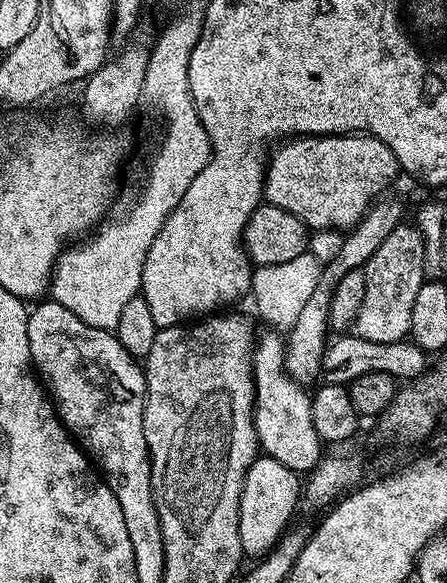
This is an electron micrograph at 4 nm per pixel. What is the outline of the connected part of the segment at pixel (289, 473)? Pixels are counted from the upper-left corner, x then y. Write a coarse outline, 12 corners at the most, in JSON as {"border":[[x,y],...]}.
{"border":[[266,456],[245,472],[244,555],[267,554],[292,525],[300,475]]}

